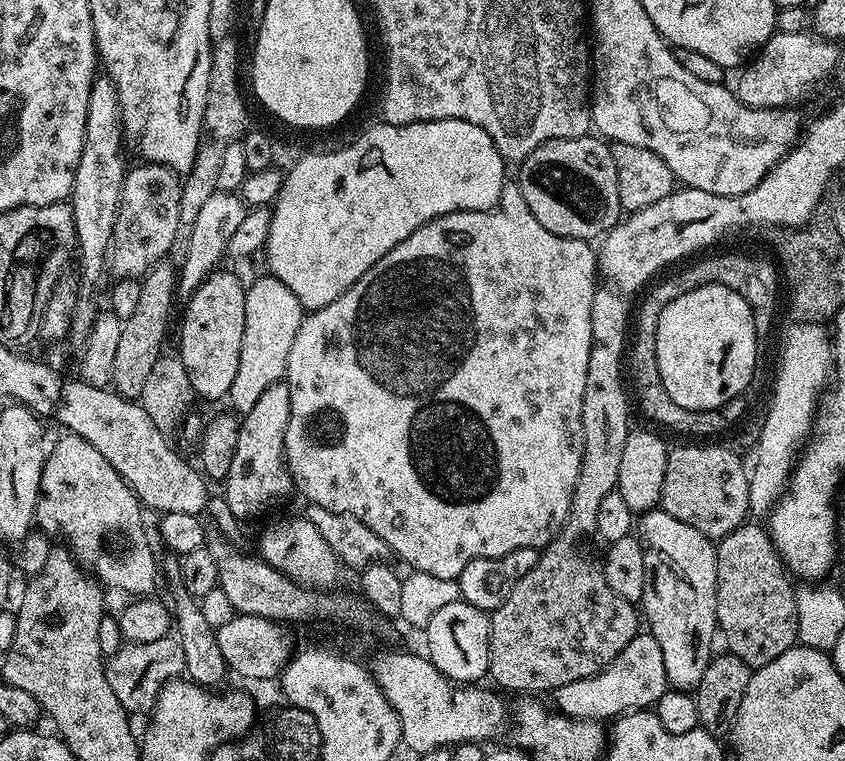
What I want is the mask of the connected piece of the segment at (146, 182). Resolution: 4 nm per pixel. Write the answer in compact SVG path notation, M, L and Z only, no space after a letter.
M147 162L137 163L137 168L129 167L124 174L124 180L120 183L120 201L118 202L118 214L114 218L114 234L108 247L108 270L116 278L142 278L155 264L161 263L171 253L174 234L178 234L178 202L180 201L181 177L173 172L171 168L161 164L150 164Z

